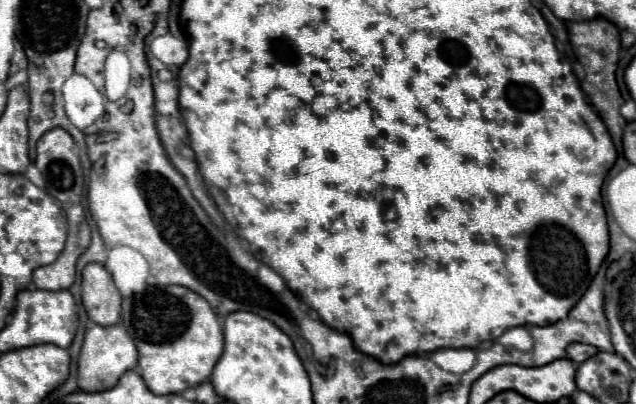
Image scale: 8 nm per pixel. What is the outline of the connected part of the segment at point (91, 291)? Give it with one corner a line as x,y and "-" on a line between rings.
87,264
83,270
81,296
87,316
101,326
113,326
121,318
121,294
101,264

